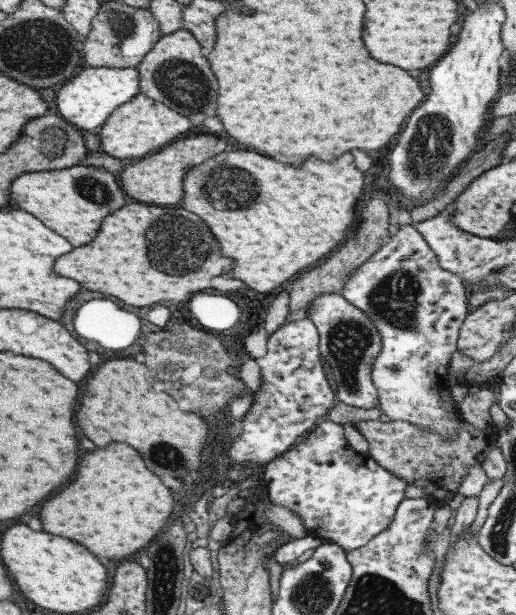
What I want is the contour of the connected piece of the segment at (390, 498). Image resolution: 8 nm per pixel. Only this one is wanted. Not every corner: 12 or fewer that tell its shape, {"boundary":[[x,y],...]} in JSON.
{"boundary":[[322,419],[266,465],[268,500],[346,553],[408,483]]}

